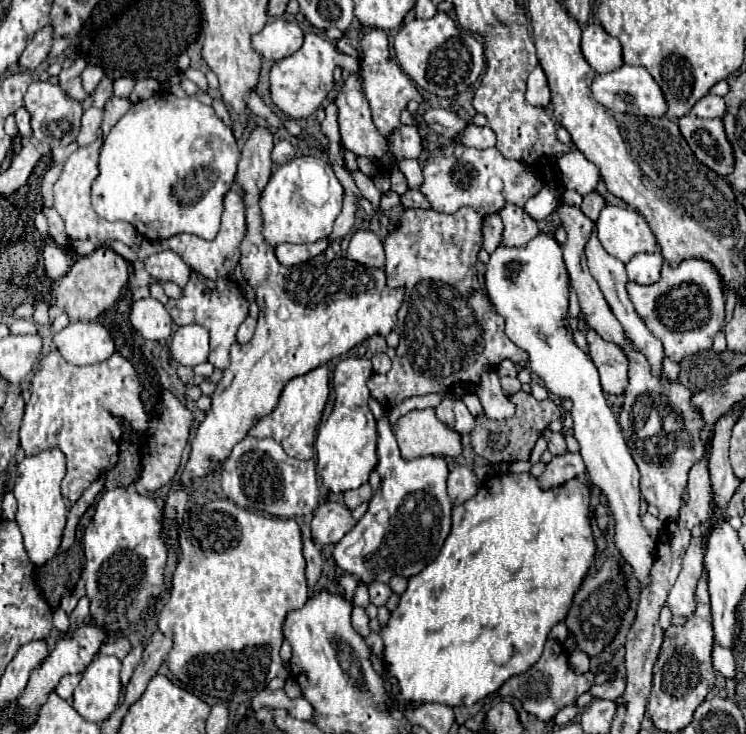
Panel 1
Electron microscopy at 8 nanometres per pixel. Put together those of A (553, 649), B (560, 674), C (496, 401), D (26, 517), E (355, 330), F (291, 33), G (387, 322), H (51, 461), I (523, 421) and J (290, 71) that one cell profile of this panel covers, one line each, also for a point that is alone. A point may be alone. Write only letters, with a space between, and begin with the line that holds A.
A B
C
D H
E G
F
I
J

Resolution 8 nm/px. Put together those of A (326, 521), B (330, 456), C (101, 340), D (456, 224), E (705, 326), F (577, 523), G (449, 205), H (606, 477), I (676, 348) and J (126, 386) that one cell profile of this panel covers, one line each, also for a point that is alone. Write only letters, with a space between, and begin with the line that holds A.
A
B
C
D
E I
F
G
H
J

